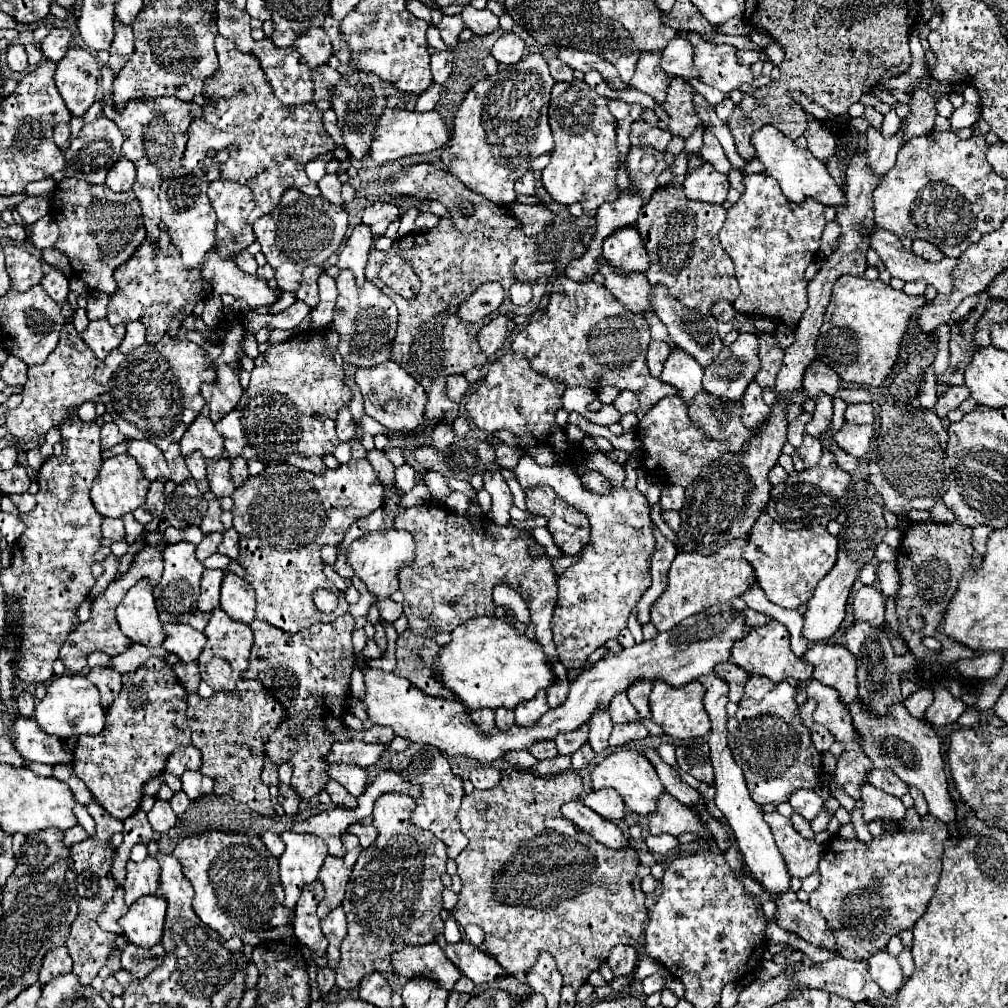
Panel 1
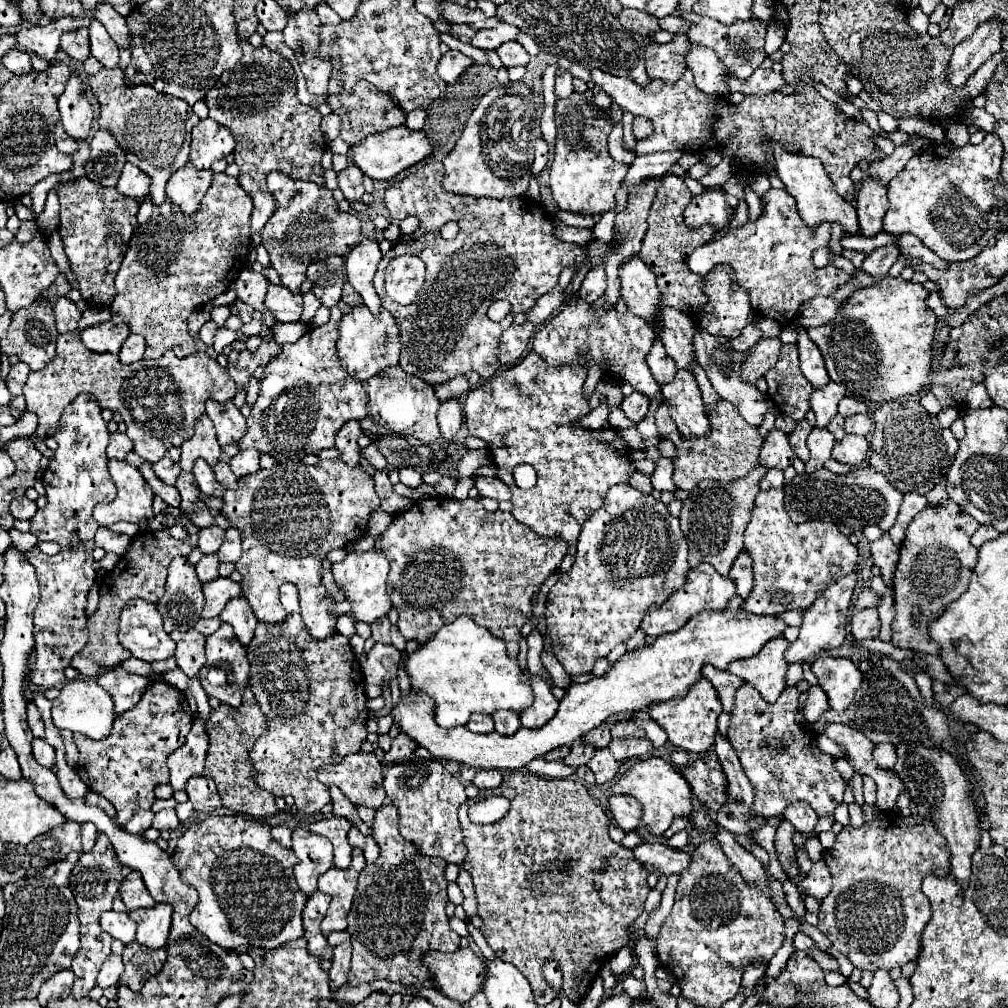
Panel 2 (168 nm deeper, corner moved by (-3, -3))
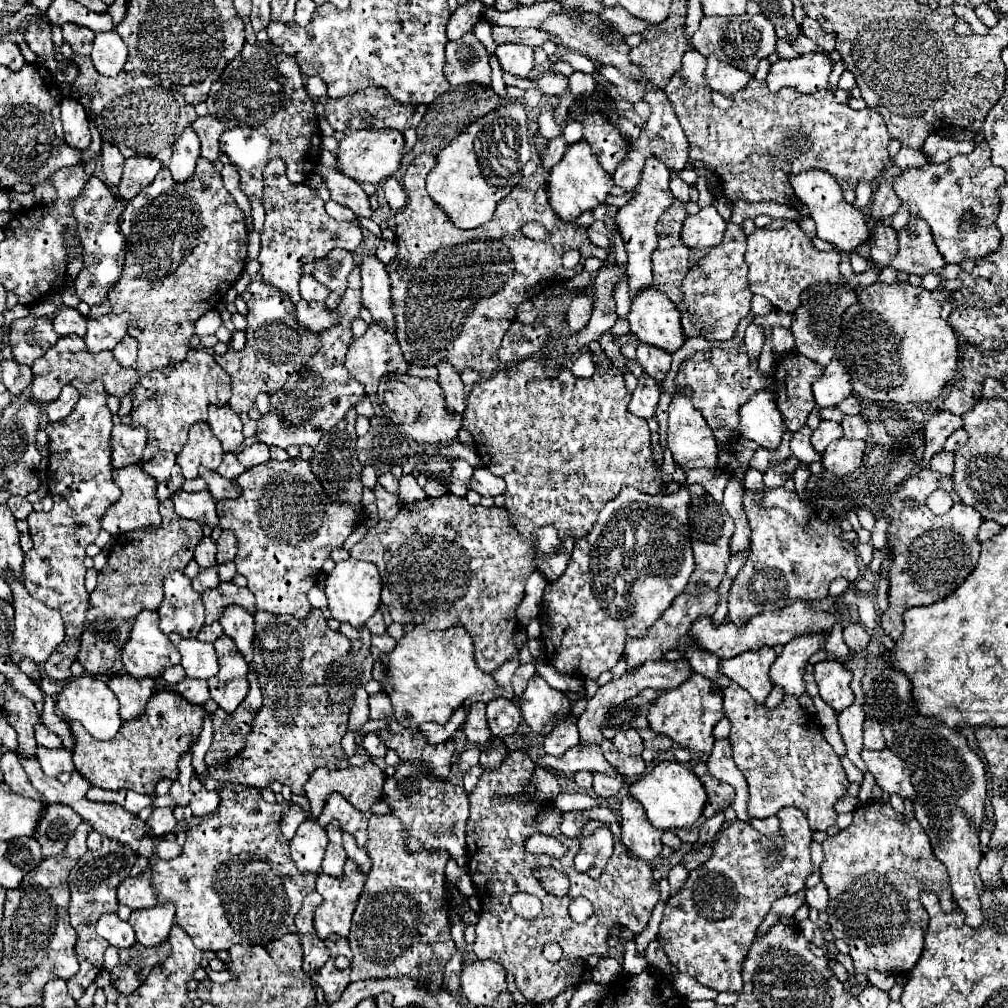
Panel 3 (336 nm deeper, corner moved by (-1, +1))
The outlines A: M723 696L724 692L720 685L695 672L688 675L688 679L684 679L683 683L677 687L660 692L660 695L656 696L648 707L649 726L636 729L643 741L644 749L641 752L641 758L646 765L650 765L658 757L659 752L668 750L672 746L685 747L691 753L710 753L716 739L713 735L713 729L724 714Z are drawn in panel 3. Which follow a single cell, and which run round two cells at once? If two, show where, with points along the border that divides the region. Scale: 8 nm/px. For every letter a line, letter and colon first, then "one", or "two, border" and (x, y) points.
A: two, border (648, 727), (650, 726), (664, 734), (675, 745)

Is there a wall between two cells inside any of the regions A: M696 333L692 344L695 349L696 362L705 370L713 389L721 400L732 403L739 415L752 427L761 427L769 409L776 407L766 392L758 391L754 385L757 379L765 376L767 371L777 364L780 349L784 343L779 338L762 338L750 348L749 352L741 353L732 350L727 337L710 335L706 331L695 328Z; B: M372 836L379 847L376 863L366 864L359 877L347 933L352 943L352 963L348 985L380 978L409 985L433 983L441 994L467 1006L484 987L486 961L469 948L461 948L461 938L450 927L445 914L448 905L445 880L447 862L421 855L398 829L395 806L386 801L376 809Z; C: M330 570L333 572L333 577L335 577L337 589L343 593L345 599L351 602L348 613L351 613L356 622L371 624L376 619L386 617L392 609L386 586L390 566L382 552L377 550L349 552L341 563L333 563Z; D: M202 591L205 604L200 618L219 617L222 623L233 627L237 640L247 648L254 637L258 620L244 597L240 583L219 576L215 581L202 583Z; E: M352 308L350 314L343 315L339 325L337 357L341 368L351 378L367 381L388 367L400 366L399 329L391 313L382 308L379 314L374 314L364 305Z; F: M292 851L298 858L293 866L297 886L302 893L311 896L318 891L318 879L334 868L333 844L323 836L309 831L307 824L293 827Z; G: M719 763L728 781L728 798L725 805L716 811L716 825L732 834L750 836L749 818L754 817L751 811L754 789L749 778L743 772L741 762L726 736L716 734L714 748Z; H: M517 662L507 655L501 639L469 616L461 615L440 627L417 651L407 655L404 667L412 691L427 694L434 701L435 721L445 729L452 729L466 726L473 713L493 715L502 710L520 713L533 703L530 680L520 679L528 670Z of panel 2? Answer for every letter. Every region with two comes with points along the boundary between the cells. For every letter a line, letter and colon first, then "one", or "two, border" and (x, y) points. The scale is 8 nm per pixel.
A: two, border (747, 353), (740, 366), (740, 376), (747, 382), (754, 383)
B: two, border (459, 949), (451, 951), (431, 949), (422, 957), (421, 961), (432, 976), (431, 982)
C: one
D: two, border (243, 596), (233, 597), (220, 611), (219, 616)
E: one
F: one
G: one
H: one

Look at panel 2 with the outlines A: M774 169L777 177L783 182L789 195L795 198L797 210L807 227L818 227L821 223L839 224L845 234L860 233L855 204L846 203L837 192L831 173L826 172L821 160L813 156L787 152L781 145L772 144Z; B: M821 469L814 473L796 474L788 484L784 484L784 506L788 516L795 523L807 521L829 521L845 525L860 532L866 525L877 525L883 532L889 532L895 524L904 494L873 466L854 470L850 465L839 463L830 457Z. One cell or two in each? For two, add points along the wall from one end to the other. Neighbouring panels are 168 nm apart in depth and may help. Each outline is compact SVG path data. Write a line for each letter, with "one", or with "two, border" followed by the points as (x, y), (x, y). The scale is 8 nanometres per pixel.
A: one
B: two, border (824, 468), (837, 474), (845, 474), (853, 470)

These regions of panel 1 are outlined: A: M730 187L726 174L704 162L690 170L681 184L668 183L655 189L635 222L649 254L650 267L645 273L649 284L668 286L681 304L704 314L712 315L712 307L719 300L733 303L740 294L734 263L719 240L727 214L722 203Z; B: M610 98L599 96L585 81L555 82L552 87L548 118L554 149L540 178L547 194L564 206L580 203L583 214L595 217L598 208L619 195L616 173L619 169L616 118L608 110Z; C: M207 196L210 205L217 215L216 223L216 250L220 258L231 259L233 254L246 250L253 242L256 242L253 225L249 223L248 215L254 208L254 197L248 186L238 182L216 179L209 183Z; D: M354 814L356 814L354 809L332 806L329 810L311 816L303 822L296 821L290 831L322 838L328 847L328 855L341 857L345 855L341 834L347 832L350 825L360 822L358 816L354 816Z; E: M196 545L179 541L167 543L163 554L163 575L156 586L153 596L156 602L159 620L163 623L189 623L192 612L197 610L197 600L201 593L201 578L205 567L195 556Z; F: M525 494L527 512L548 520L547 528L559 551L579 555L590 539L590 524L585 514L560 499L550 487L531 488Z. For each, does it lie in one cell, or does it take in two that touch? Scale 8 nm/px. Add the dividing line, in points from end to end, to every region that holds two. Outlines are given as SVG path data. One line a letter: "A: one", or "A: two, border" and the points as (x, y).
A: two, border (681, 184), (683, 194), (687, 198), (700, 202), (721, 204)
B: one
C: one
D: one
E: one
F: one

